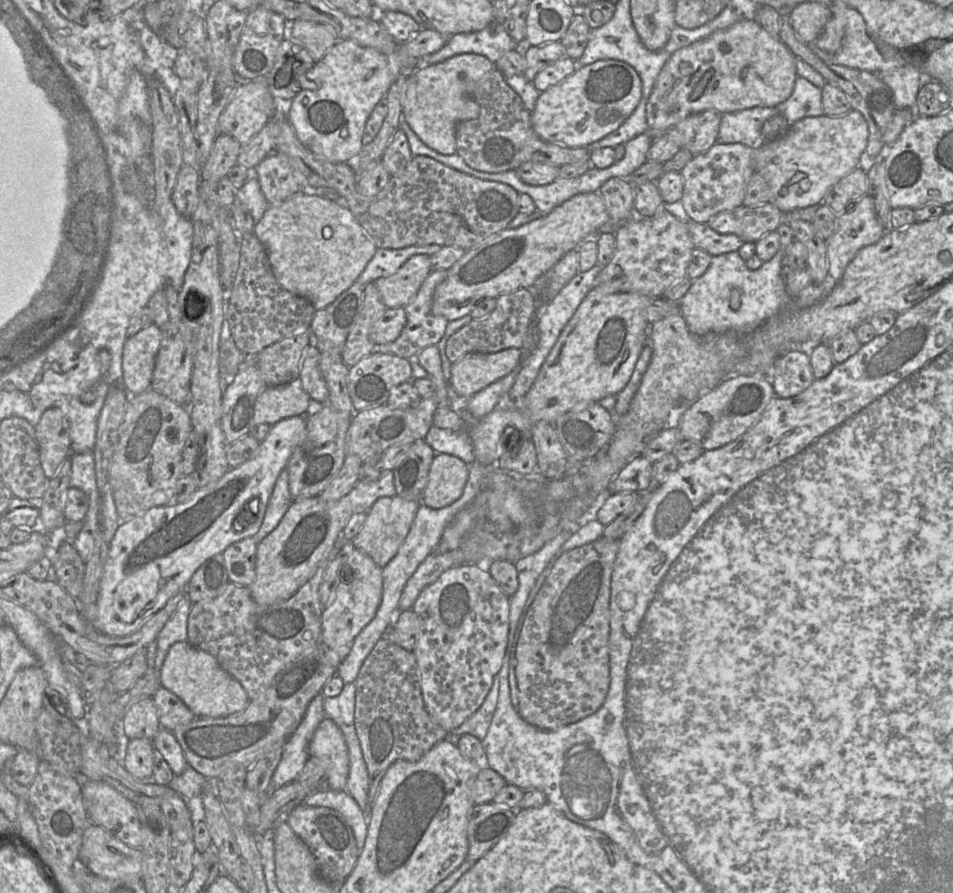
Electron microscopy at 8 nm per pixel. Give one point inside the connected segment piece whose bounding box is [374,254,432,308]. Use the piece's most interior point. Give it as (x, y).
(397, 290)

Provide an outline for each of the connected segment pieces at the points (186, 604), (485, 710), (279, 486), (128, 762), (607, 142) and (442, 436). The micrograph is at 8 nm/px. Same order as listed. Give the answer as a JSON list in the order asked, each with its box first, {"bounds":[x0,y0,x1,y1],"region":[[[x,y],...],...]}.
[{"bounds":[157,598,192,667],"region":[[[186,598],[177,607],[172,616],[159,632],[157,639],[161,640],[161,650],[157,656],[157,665],[162,667],[169,648],[176,642],[187,641],[187,625],[192,602]]]},{"bounds":[453,675,500,742],"region":[[[499,675],[494,676],[493,684],[477,711],[472,714],[453,732],[457,736],[470,734],[478,738],[481,742],[485,739],[491,725],[499,695],[500,679]]]},{"bounds":[252,467,293,544],"region":[[[285,467],[276,480],[260,529],[252,537],[257,544],[278,526],[293,500],[289,489],[289,474]]]},{"bounds":[123,738,156,780],"region":[[[146,738],[129,740],[123,766],[139,780],[151,780],[156,750],[153,741]]]},{"bounds":[594,98,648,147],"region":[[[641,98],[631,115],[613,132],[594,143],[595,146],[612,147],[624,144],[632,138],[646,133],[648,125],[646,120],[646,104],[648,99]]]},{"bounds":[424,426,475,465],"region":[[[431,426],[424,440],[435,453],[456,456],[468,465],[475,462],[473,446],[467,429],[453,431]]]}]

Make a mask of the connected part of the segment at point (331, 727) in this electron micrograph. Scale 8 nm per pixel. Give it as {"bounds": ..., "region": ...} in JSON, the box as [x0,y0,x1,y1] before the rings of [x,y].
{"bounds":[308,717,349,791],"region":[[[325,717],[320,722],[310,740],[308,746],[308,753],[309,757],[316,757],[324,763],[327,787],[330,790],[333,791],[347,790],[347,780],[349,774],[348,748],[342,731],[335,724],[333,720]]]}

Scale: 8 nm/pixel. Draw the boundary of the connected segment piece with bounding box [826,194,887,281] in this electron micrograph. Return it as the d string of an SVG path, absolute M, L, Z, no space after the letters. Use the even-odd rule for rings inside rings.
M869 195L860 198L843 214L837 214L834 233L826 240L828 257L828 275L839 281L849 263L858 251L865 246L877 243L886 233L887 229L878 219L874 202Z

